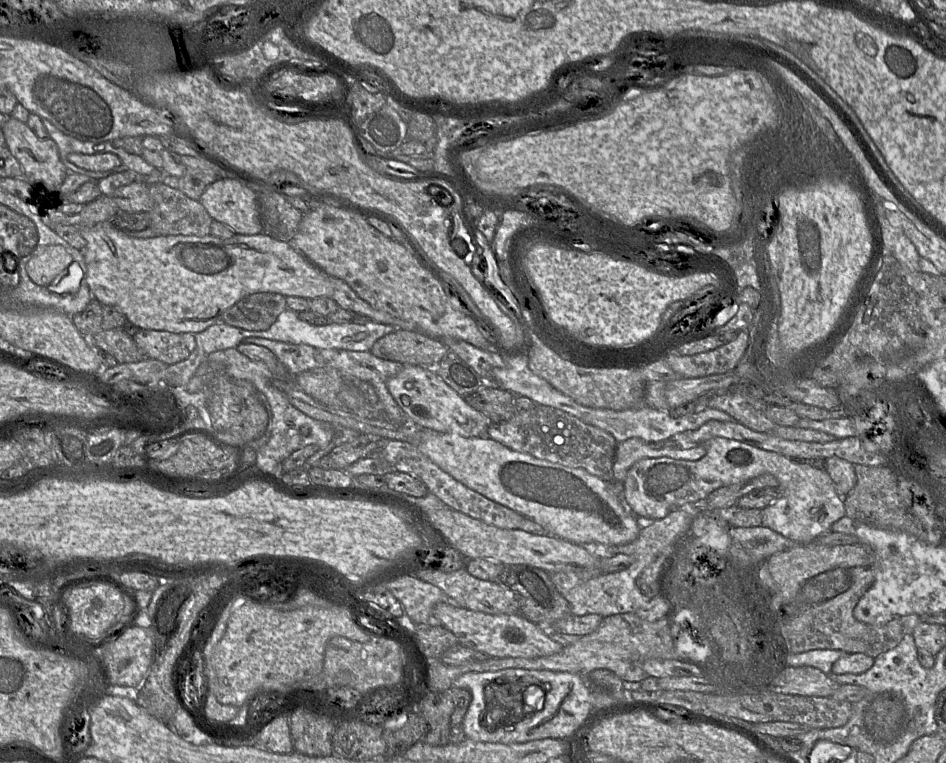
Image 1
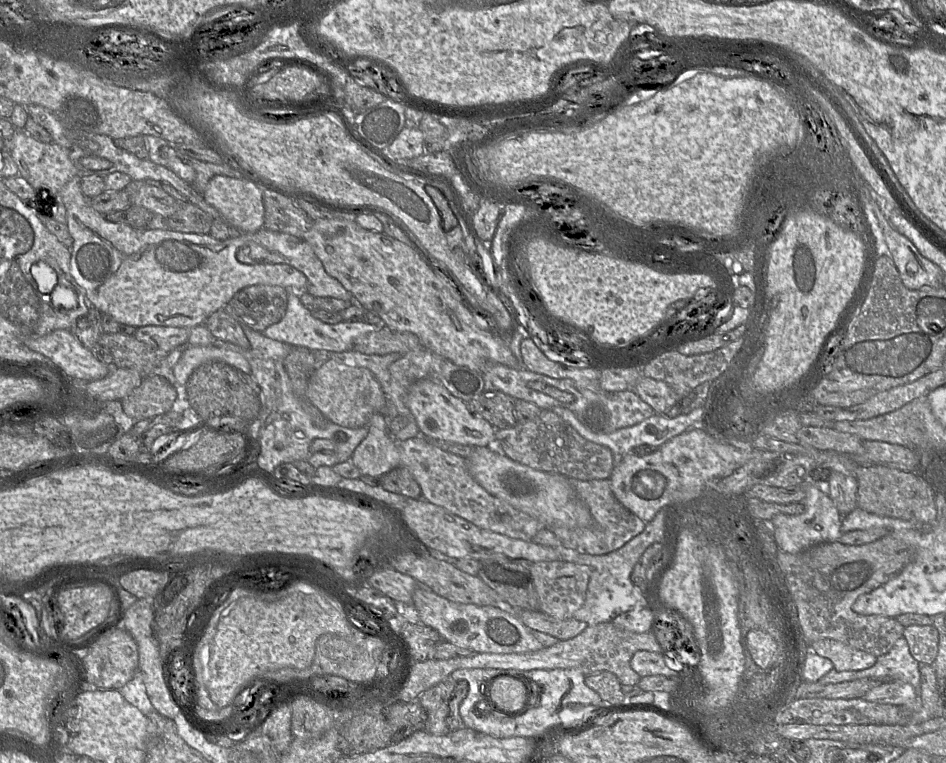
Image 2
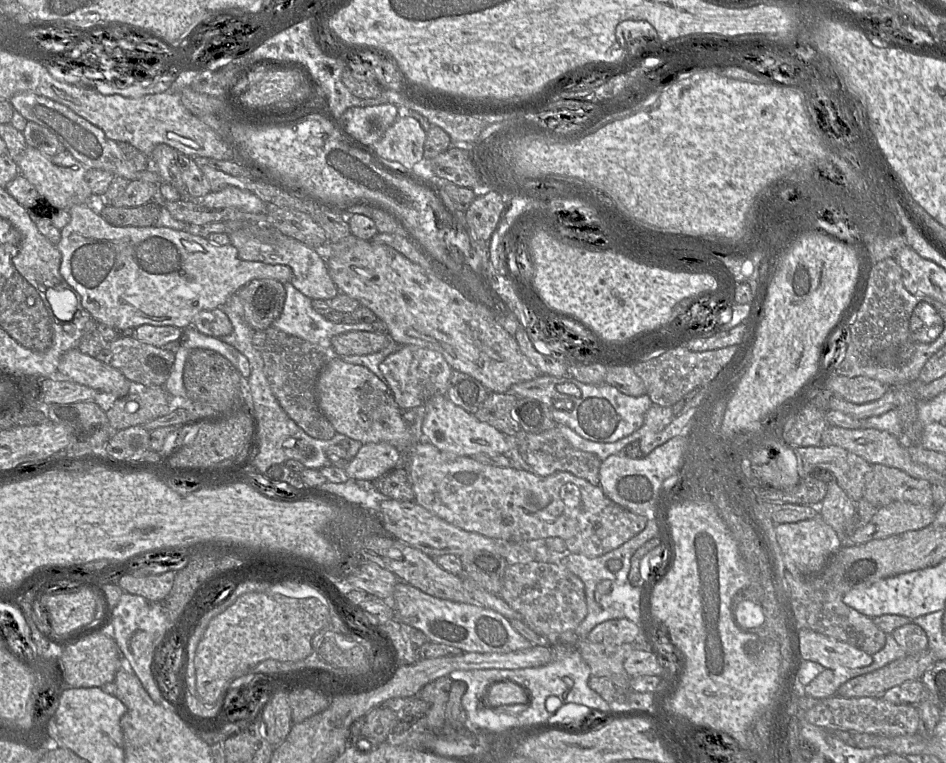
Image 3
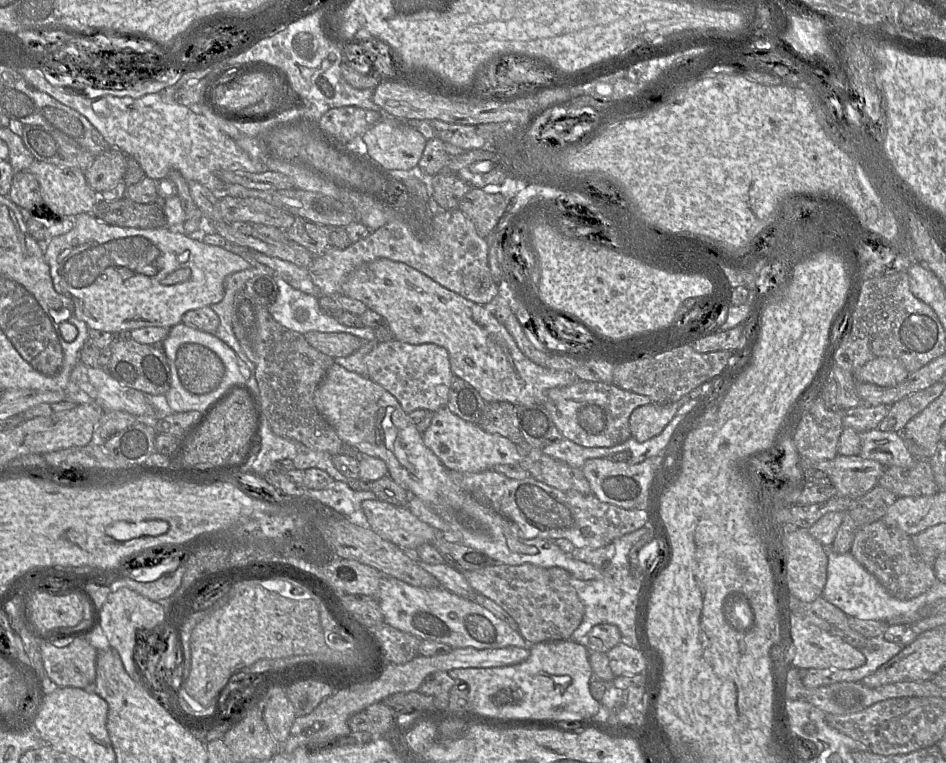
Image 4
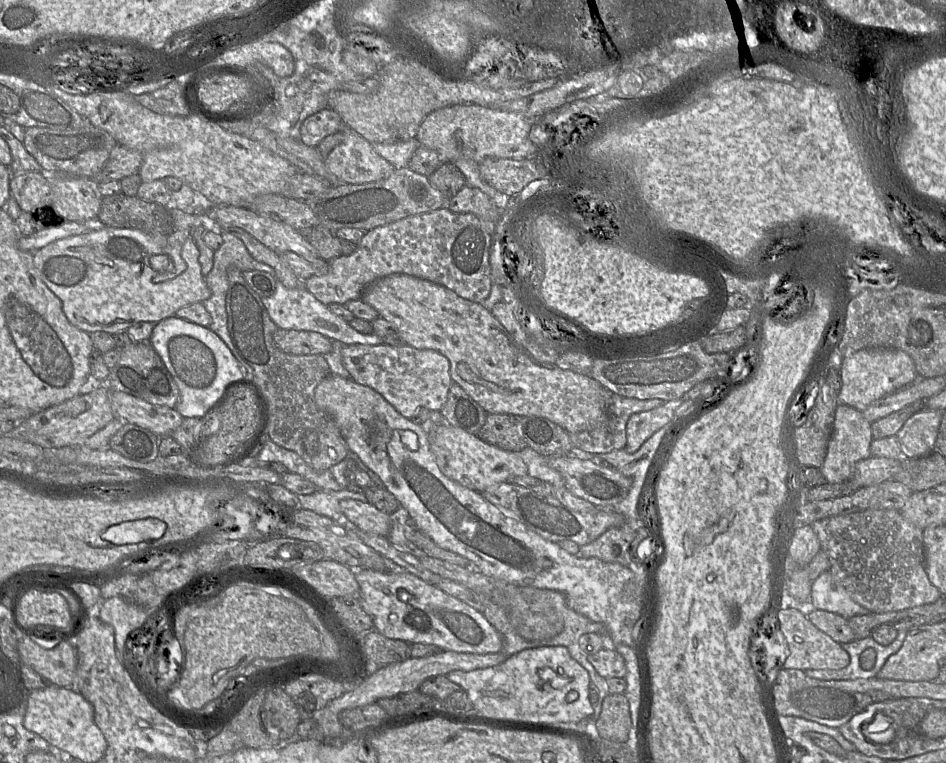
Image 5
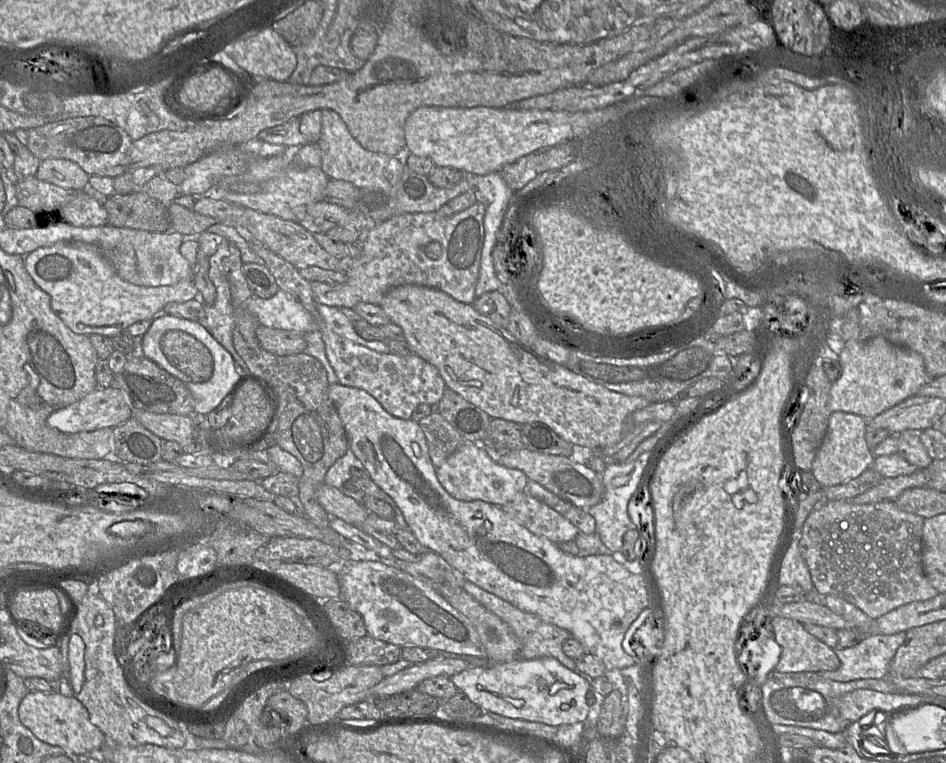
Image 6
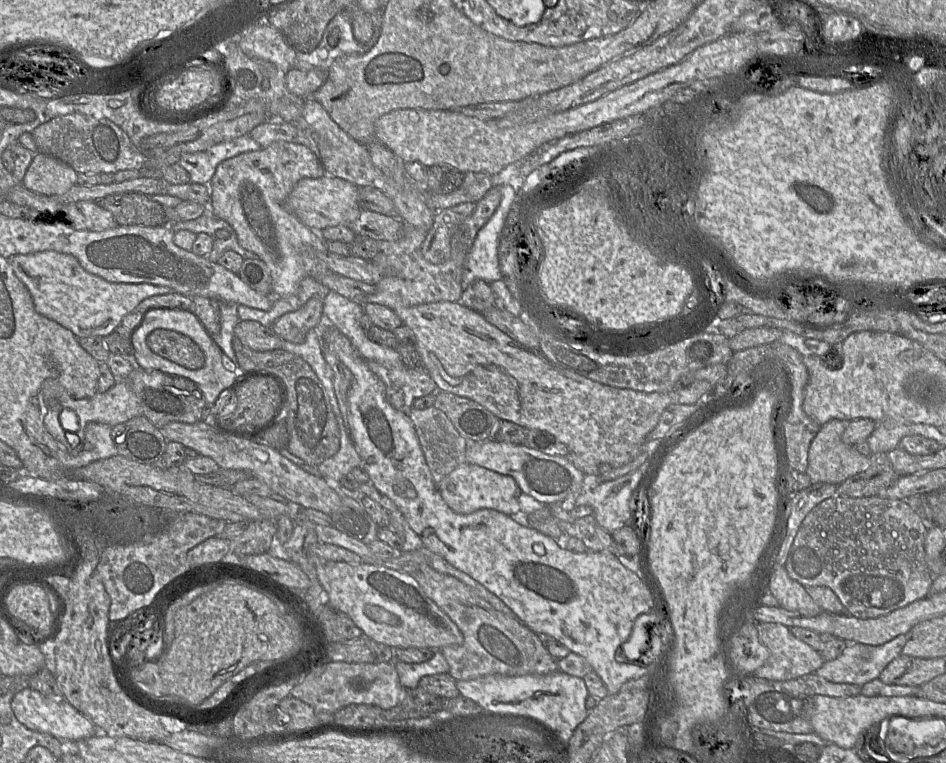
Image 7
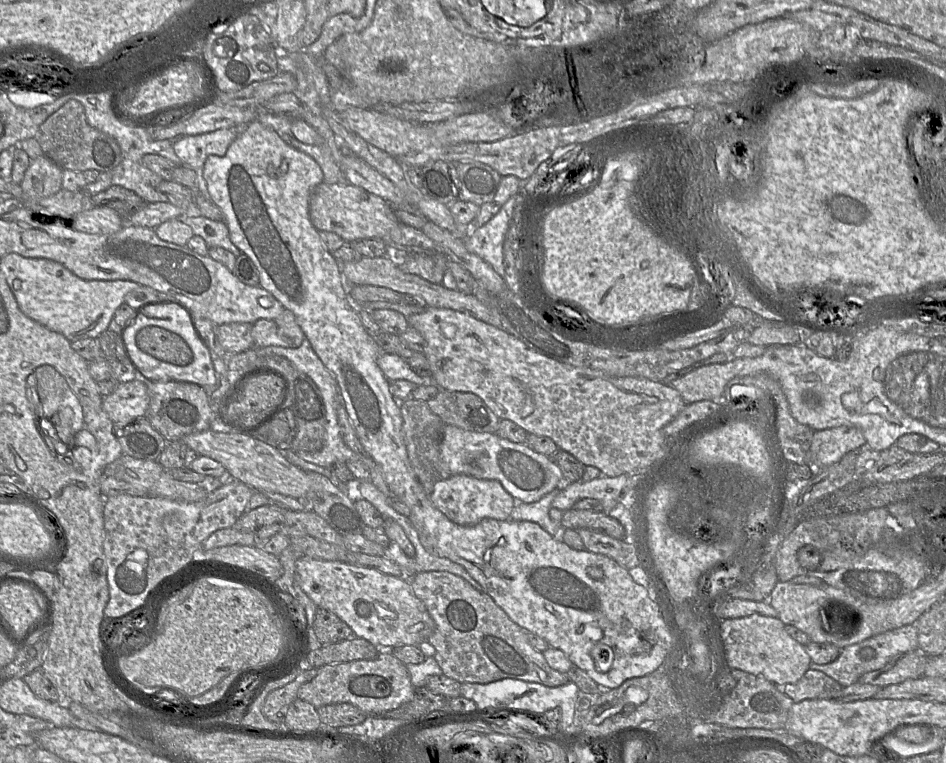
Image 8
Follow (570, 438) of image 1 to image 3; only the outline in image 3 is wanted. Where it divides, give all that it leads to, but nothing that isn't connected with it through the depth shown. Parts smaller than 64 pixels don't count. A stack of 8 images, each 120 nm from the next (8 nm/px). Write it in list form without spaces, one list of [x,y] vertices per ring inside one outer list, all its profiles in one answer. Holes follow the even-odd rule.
[[[558,427],[542,433],[519,431],[513,436],[506,436],[509,445],[509,456],[520,468],[538,476],[549,476],[556,472],[570,472],[583,478],[594,486],[599,486],[599,470],[602,461],[592,453],[574,448],[559,432]]]

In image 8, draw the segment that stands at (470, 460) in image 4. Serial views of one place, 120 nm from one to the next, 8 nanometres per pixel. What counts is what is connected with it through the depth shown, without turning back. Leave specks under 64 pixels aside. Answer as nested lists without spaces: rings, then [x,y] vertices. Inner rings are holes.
[[[452,475],[437,483],[429,498],[450,521],[460,526],[472,526],[484,519],[508,520],[518,503],[497,480],[477,479],[466,475]]]

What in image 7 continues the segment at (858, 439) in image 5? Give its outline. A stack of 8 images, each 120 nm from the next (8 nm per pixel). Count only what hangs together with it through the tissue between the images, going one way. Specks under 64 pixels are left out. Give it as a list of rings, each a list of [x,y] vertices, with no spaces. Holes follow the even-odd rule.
[[[833,419],[821,426],[812,440],[808,451],[806,474],[812,483],[830,483],[839,485],[846,479],[865,471],[870,464],[870,457],[858,452],[854,445],[842,441],[842,434],[850,421]]]

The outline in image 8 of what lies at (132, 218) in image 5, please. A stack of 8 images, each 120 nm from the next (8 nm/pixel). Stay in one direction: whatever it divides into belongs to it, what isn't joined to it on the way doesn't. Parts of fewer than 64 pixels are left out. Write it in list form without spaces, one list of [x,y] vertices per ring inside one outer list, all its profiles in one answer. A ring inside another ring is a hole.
[[[112,185],[105,191],[91,195],[95,207],[114,209],[122,217],[129,217],[145,206],[146,202],[135,192],[119,185]]]

